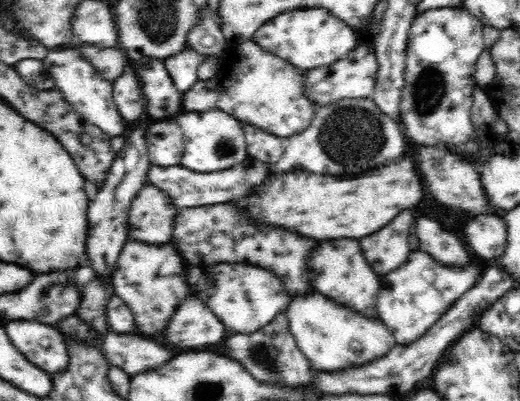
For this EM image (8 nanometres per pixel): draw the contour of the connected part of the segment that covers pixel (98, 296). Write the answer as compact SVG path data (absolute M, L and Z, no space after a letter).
M78 265L75 269L73 284L78 287L82 300L80 300L80 308L74 315L82 317L94 331L103 335L110 330L105 315L108 300L114 295L108 292L110 280L104 280L106 284L100 284L99 276L96 276L97 273L91 266Z

